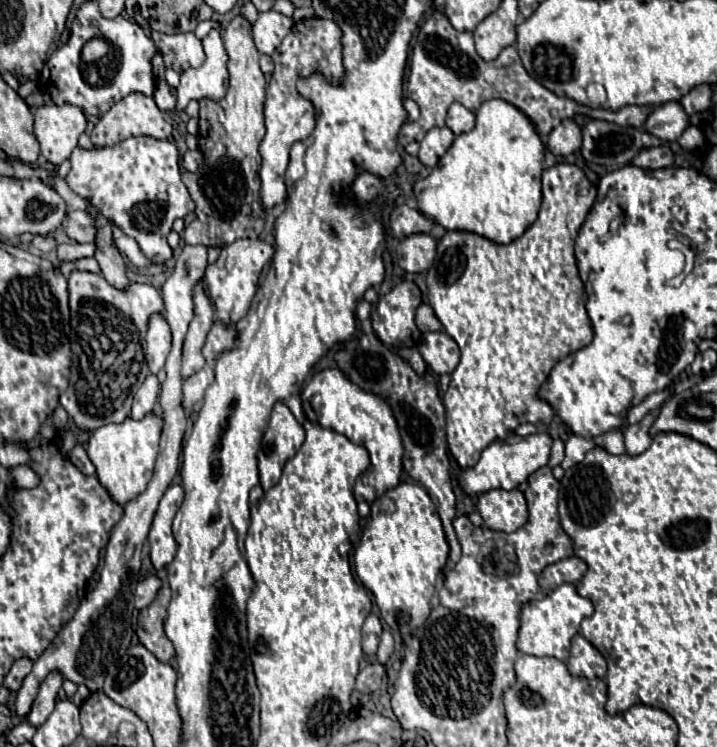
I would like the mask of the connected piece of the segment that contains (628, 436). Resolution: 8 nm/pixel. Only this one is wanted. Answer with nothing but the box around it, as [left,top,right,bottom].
[623,415,655,455]

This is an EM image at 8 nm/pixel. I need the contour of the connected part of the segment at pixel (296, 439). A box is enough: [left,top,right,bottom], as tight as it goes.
[259,403,305,491]

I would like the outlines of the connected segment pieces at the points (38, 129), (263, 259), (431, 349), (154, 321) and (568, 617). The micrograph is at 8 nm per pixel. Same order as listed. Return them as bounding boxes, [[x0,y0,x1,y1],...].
[[33,105,85,165],[203,239,275,325],[419,331,459,375],[145,313,171,375],[517,583,593,661]]

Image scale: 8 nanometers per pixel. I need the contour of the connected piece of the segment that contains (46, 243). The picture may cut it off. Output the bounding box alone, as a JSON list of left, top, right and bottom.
[31,235,57,253]

